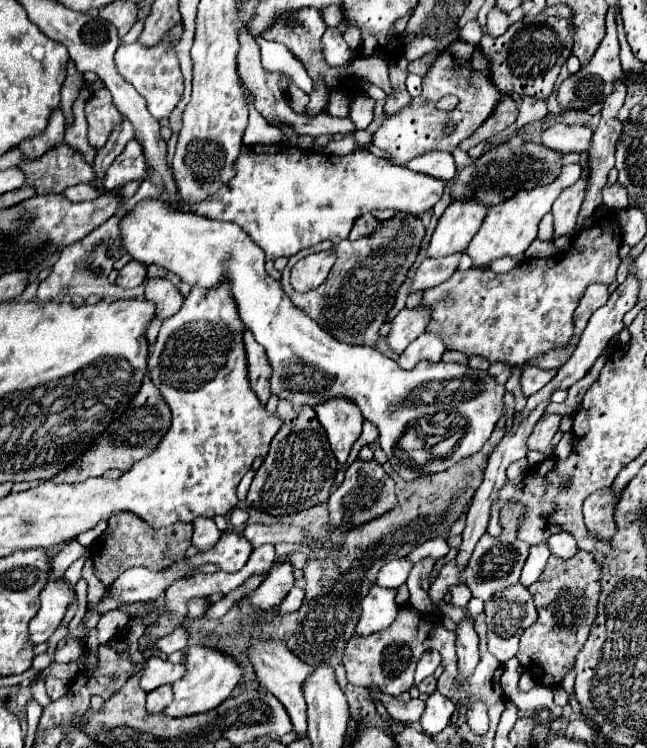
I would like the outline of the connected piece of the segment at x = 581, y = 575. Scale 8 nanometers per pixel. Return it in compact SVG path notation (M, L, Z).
M580 550L570 560L560 560L554 556L548 558L544 572L530 586L534 604L538 608L538 622L532 624L526 634L522 634L516 658L522 664L522 668L538 680L538 684L544 684L548 688L560 686L562 676L574 664L578 650L588 640L594 616L598 614L598 576L600 562L590 552Z

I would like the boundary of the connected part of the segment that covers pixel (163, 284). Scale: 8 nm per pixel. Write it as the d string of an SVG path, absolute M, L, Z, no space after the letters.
M152 278L152 280L148 280L144 296L146 296L146 300L154 302L156 318L160 318L160 320L166 320L166 318L174 316L180 310L182 302L184 302L180 292L166 278Z

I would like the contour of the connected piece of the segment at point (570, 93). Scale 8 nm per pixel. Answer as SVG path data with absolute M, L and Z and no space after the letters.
M614 10L608 12L606 16L606 26L608 26L608 32L598 48L598 52L592 56L592 62L586 64L584 68L580 68L576 74L572 74L558 90L558 102L566 108L574 108L574 110L586 110L590 104L596 104L600 102L604 96L610 94L610 88L612 88L612 82L618 78L618 76L626 76L630 78L630 74L622 72L620 68L620 58L618 58L618 38L616 38L616 22L614 22Z

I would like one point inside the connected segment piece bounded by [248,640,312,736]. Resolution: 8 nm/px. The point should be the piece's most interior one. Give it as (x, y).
(277, 669)

